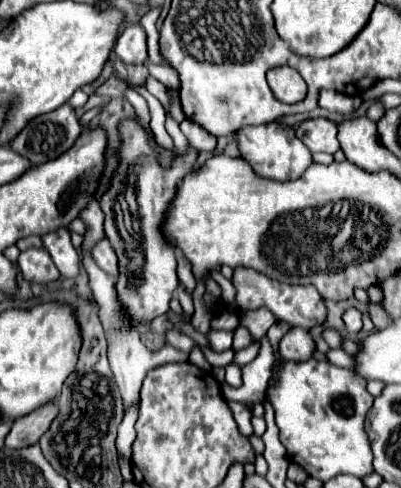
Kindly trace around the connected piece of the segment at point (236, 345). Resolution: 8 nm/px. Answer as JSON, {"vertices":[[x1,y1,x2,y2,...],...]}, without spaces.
{"vertices":[[239,325,237,329,235,329,235,339,233,339,233,349,237,351,237,349,245,349,245,347,249,347,251,343,255,343,255,339,253,339,253,335,243,327,243,325]]}

